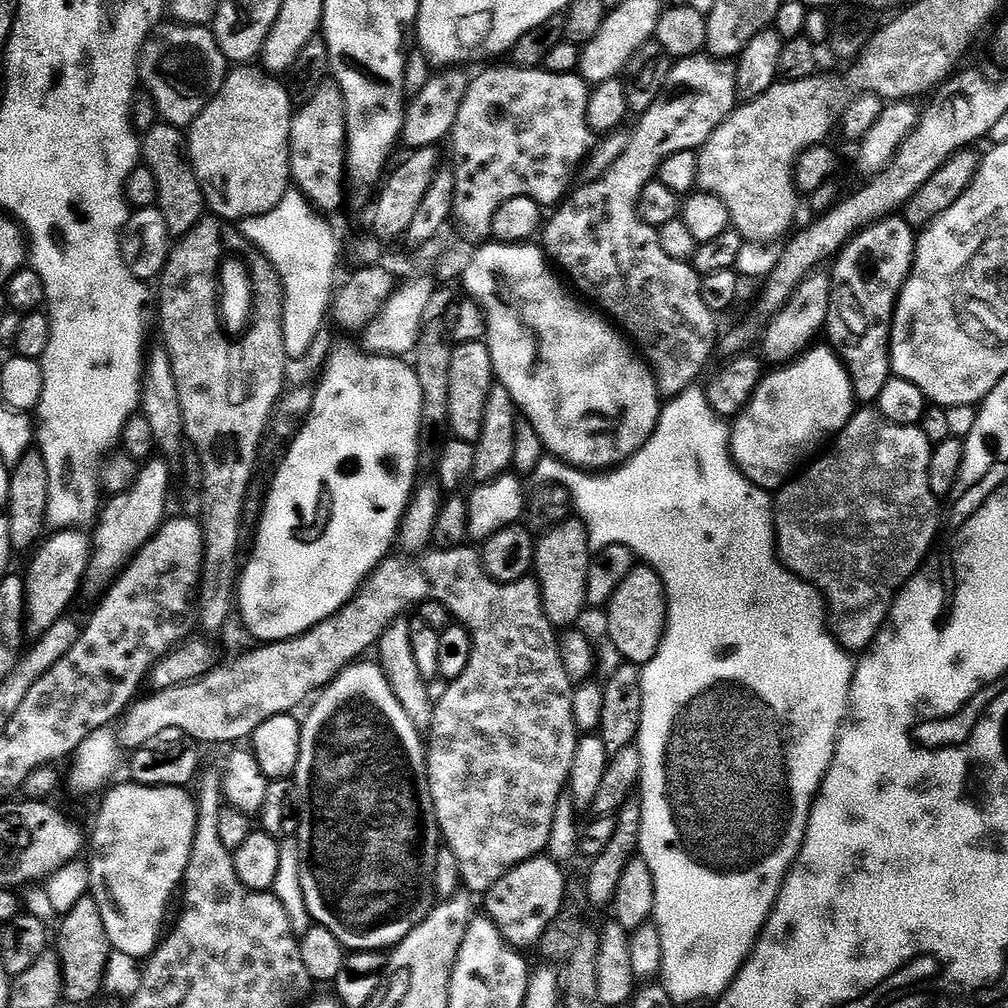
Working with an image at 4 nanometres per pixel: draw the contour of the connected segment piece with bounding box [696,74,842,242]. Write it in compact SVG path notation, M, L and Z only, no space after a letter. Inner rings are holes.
M817 74L805 80L775 82L760 97L741 103L726 117L722 126L710 134L698 152L699 191L709 192L722 200L733 229L748 242L774 242L792 224L796 216L798 189L794 183L794 169L802 153L823 145L824 138L838 124L842 101L836 97L836 84Z

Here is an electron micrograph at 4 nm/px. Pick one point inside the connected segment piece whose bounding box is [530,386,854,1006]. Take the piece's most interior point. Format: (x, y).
(742, 704)

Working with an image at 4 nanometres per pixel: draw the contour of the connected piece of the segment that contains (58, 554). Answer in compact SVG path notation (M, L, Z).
M56 530L35 549L36 557L28 568L28 576L23 577L26 632L31 639L37 640L67 615L72 599L80 592L80 584L82 588L85 583L92 546L84 534L80 530Z

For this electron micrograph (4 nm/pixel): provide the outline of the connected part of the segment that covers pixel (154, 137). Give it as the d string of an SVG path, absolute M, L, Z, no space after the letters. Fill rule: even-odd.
M158 122L149 132L143 133L142 160L156 179L158 207L166 220L168 231L173 237L181 238L206 216L204 191L188 158L185 133L172 124Z

